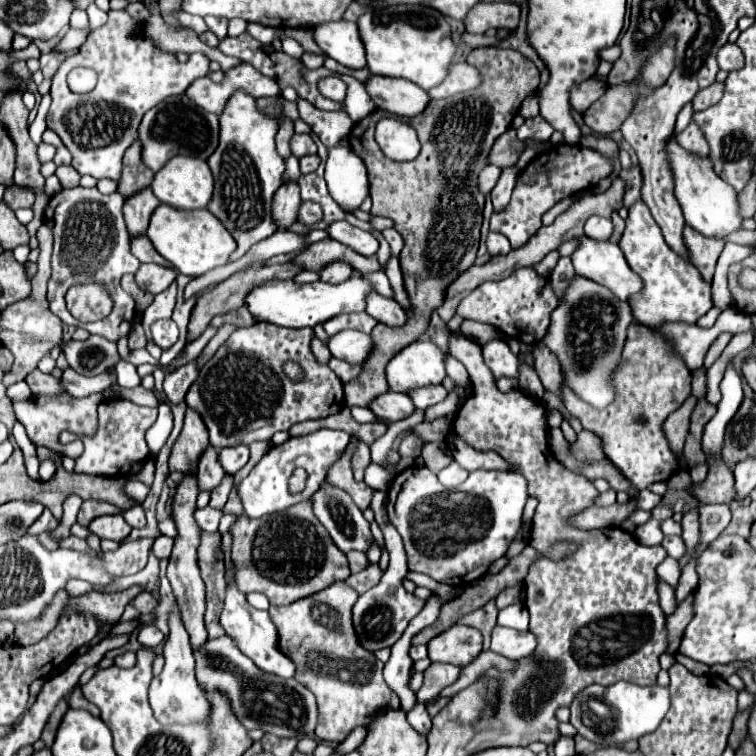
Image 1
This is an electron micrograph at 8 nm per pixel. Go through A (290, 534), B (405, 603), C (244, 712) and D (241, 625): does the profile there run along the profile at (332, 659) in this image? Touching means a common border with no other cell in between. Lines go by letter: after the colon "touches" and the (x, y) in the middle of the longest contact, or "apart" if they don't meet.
A: touches (308, 595)
B: touches (355, 630)
C: touches (315, 701)
D: touches (279, 646)

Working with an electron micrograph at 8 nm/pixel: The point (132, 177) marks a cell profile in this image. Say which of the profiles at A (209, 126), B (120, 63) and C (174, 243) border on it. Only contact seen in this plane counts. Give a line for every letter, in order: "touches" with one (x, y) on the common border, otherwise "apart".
A: touches (142, 160)
B: touches (122, 158)
C: apart

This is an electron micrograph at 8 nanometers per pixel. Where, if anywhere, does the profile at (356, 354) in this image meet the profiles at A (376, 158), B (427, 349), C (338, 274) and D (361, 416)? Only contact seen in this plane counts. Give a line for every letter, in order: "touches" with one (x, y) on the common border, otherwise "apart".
A: touches (371, 349)
B: apart
C: apart
D: apart

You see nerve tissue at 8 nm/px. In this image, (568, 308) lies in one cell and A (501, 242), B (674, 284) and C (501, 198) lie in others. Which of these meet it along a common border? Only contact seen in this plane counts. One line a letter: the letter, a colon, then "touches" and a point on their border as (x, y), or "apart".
A: apart
B: touches (631, 311)
C: apart

